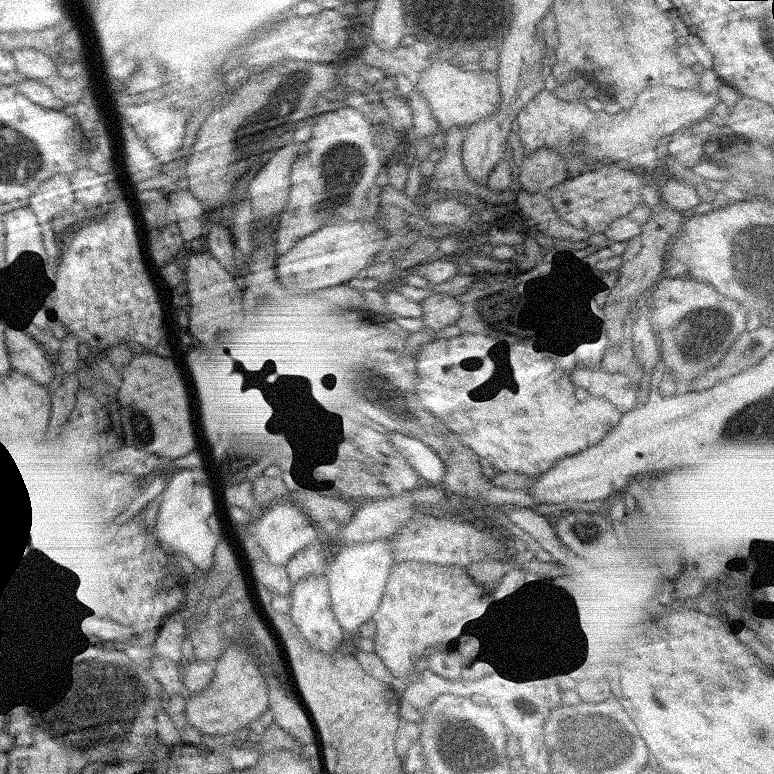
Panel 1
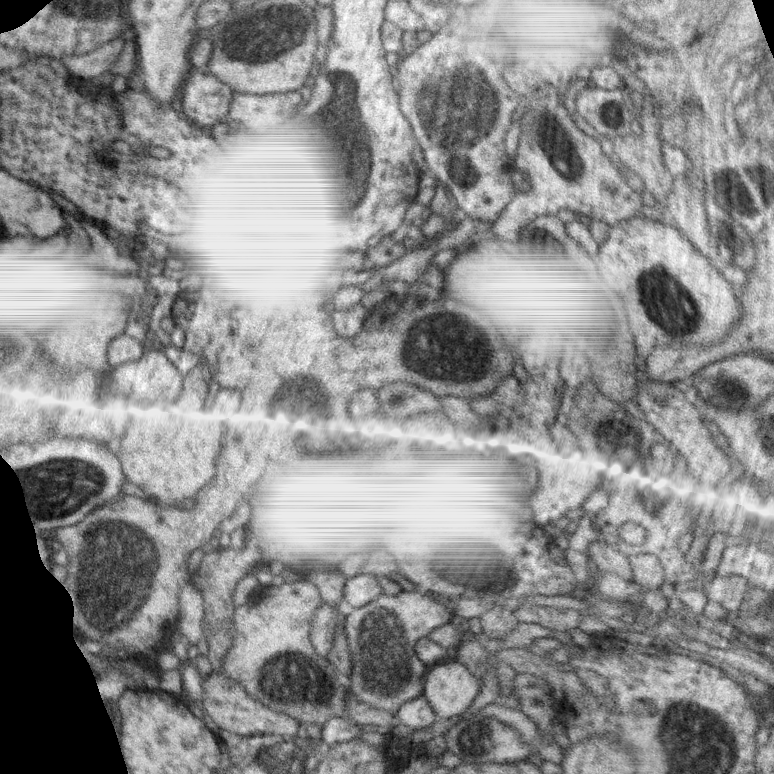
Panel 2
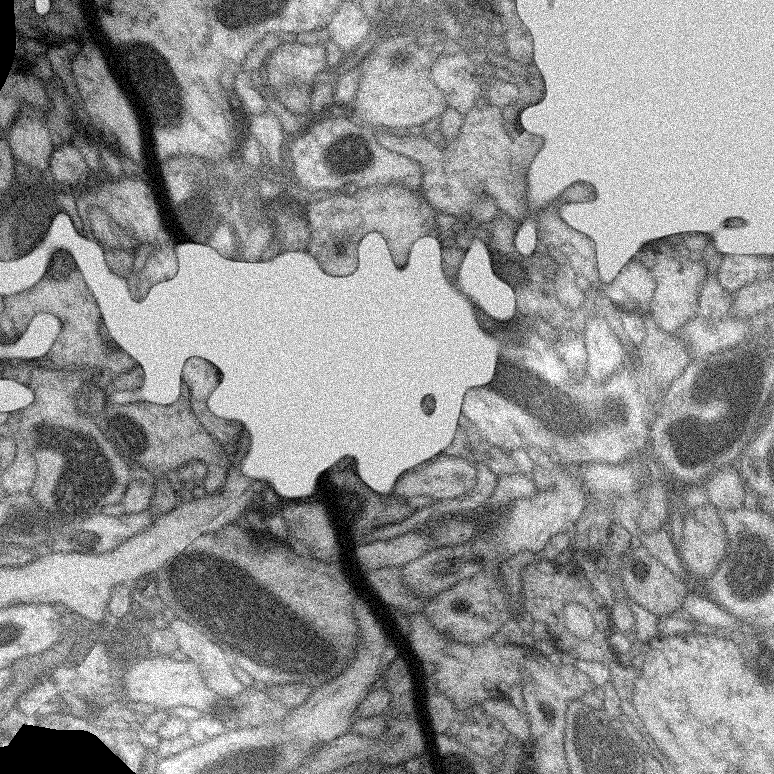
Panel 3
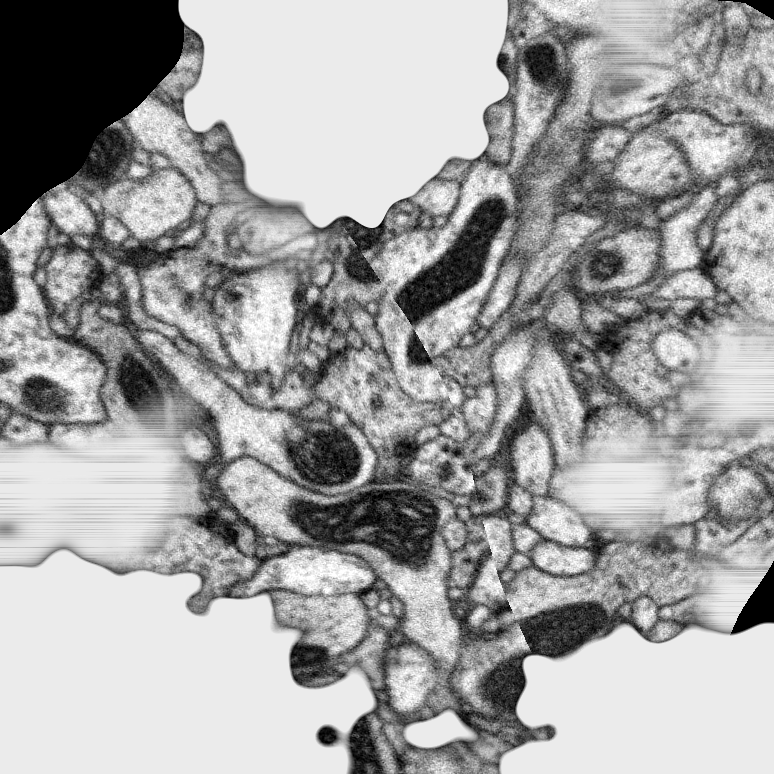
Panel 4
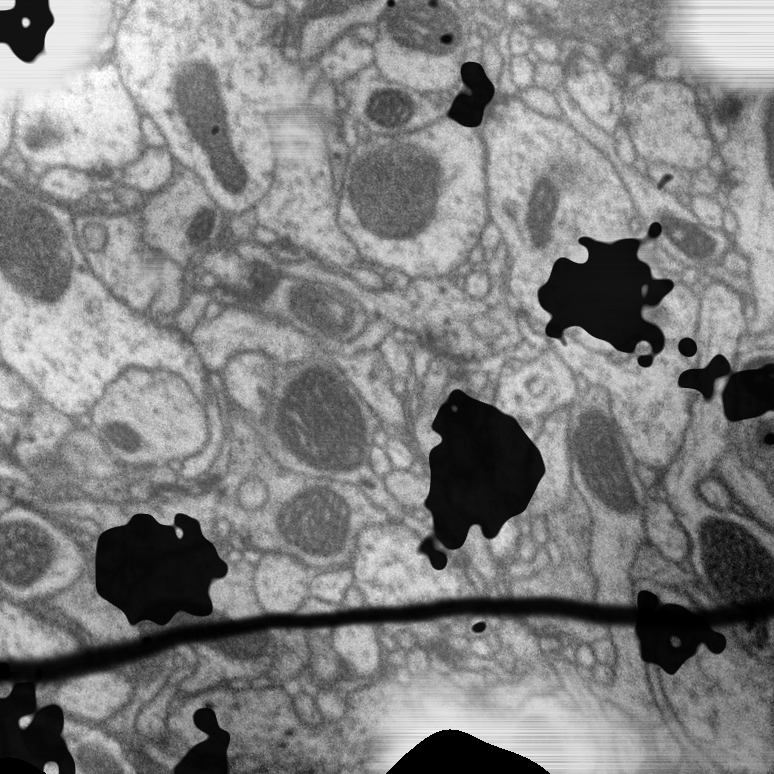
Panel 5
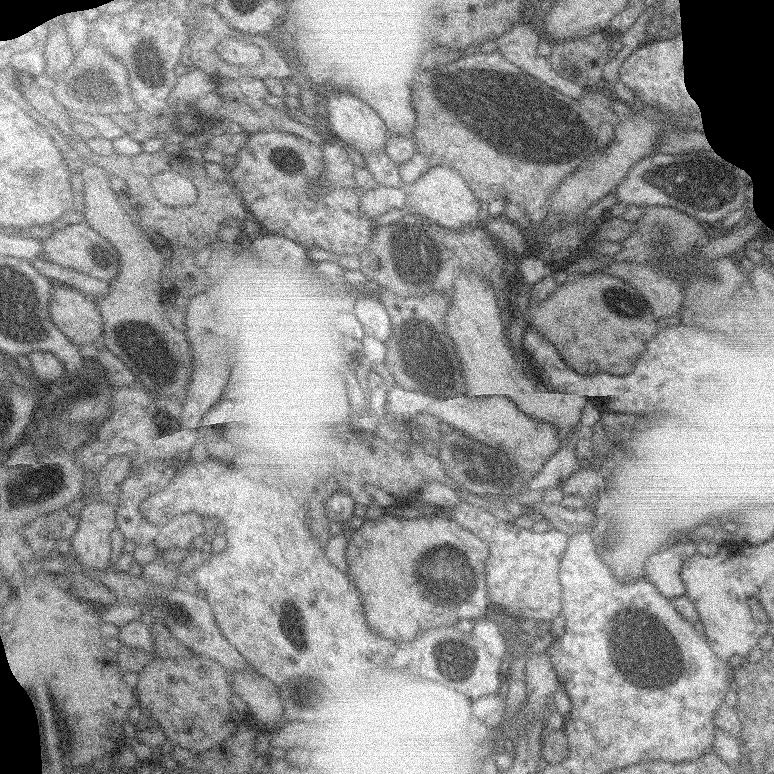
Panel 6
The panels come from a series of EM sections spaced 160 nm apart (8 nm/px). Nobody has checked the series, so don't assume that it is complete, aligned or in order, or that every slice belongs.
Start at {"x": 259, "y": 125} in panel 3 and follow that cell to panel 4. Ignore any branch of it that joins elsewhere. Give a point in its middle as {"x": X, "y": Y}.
{"x": 322, "y": 458}

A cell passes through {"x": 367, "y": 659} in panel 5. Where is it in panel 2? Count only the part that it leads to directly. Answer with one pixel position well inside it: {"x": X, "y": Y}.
{"x": 451, "y": 688}

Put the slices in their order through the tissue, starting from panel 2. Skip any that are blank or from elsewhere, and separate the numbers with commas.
2, 5, 6, 3, 4, 1

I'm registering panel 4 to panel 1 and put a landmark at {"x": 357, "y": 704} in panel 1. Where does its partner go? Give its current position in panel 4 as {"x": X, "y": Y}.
{"x": 630, "y": 564}

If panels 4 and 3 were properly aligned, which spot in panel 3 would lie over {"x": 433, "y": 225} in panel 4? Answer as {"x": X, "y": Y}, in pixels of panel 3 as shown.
{"x": 581, "y": 353}

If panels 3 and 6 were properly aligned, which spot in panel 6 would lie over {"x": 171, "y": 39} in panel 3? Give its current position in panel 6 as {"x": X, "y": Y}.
{"x": 634, "y": 710}

